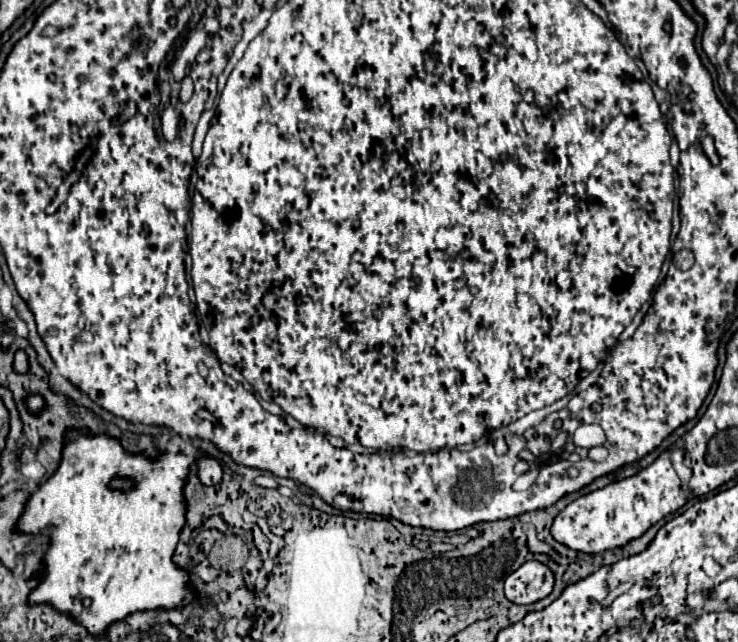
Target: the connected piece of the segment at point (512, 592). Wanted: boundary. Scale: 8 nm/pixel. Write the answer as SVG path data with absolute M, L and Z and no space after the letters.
M525 562L517 572L505 578L505 596L515 604L533 604L553 590L551 570L537 562Z

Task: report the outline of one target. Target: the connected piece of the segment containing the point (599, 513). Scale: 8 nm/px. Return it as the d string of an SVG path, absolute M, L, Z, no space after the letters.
M663 452L651 466L647 466L639 474L613 482L601 490L595 490L571 502L555 518L551 526L551 534L557 542L573 550L597 554L617 546L625 546L629 540L639 538L655 522L679 510L685 504L685 500L689 498L681 490L681 480L669 460L669 454Z

